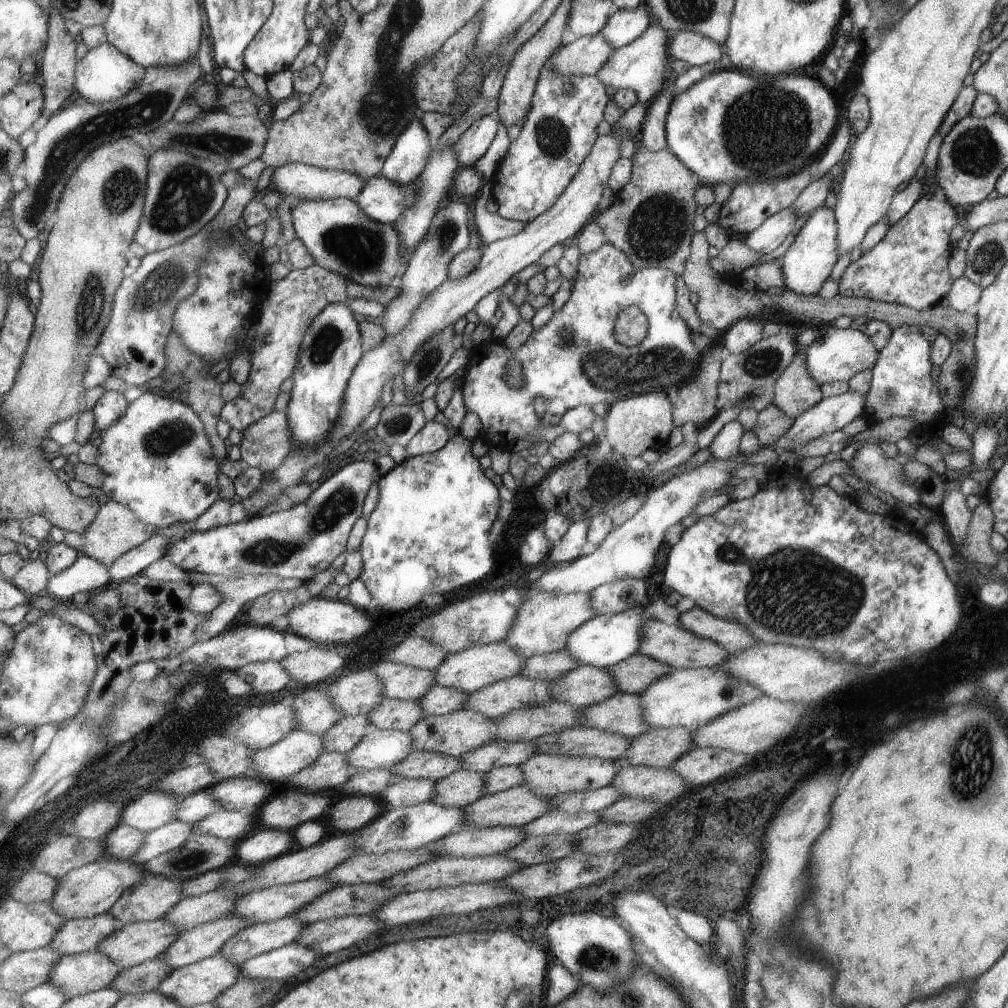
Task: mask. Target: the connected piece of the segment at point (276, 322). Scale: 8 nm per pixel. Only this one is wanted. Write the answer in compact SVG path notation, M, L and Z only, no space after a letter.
M316 264L305 269L292 269L282 280L272 281L260 306L259 316L253 322L255 345L251 352L248 378L241 386L240 394L224 403L219 417L225 418L232 428L241 431L270 415L275 410L282 384L298 366L304 335L315 322L316 316L329 304L345 303L346 300L346 279Z

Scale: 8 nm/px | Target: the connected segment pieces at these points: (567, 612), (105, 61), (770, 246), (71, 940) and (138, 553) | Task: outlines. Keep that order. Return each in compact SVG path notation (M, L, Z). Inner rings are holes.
M538 593L534 594L521 607L515 626L504 642L513 649L519 650L523 656L562 651L567 647L567 640L574 634L575 628L584 626L595 618L594 606L591 604L590 593Z
M106 42L88 51L82 62L77 63L74 86L75 91L86 101L103 103L118 100L132 92L134 88L139 87L139 82L145 75L146 69L143 66L136 64L131 57Z
M792 206L778 211L770 219L766 219L755 231L748 233L744 242L760 254L768 254L778 248L794 230L794 223L798 218Z
M110 913L72 919L59 928L49 947L56 949L62 956L94 951L108 935L114 934L123 925L123 922L116 920Z
M154 534L139 547L125 552L109 566L111 585L121 583L135 574L142 573L147 566L164 557L172 539Z

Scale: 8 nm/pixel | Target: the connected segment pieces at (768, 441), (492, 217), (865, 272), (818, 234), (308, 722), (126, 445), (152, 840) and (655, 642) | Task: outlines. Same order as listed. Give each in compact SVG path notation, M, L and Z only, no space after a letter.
M773 402L758 413L757 422L752 429L764 448L771 446L792 426L794 419L786 416Z
M484 180L480 197L474 202L474 222L484 244L516 236L524 228L524 223L502 218L497 212L489 212L486 204L492 197L492 180Z
M940 191L921 196L900 220L886 229L884 238L875 247L855 255L855 259L844 269L840 277L839 295L896 303L917 311L943 303L953 283L948 272L948 258L953 251L949 239L950 232L956 224L961 223L961 214L962 210L950 203Z
M826 206L816 210L781 258L783 285L789 291L803 297L813 297L819 294L824 283L831 278L832 269L840 256L839 238L836 238L837 220L834 220L834 213L835 211Z
M314 686L304 690L302 694L294 694L288 702L295 710L296 730L304 731L305 733L320 735L329 728L332 728L332 725L336 724L343 717L327 695L321 690L317 691Z
M149 389L128 405L126 412L99 436L97 464L102 469L101 486L110 501L128 505L150 528L167 527L176 522L199 518L220 497L218 496L219 458L207 435L203 417L180 397Z
M174 819L149 833L146 832L144 842L129 860L143 865L155 856L182 846L184 841L192 834L191 826L190 823L186 824Z
M648 619L644 628L646 639L642 642L642 647L637 652L639 655L657 660L672 669L697 669L702 667L718 667L728 655L732 655L719 644L706 640L684 630L678 624L668 625L656 619Z

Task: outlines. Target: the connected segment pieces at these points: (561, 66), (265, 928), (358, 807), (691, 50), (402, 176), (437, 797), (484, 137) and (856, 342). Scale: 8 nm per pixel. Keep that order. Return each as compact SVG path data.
M602 33L586 35L564 44L549 66L559 75L595 75L612 53L612 45Z
M293 916L248 925L232 936L219 953L241 965L252 957L292 944L305 926Z
M349 795L331 804L328 818L334 830L352 834L370 824L380 814L380 802L368 796Z
M668 31L668 34L672 60L684 60L699 67L702 64L715 64L718 68L725 66L725 48L711 38L690 31Z
M418 116L418 118L412 119L411 122L407 124L406 130L404 130L398 140L396 140L390 158L383 164L382 176L389 178L392 182L399 185L415 182L422 172L422 169L426 166L432 151L433 144L429 139L426 127L423 127L420 116Z
M459 768L451 775L437 780L431 801L440 806L463 809L486 794L484 774Z
M492 114L479 118L463 134L453 148L458 156L460 166L474 167L476 162L484 156L492 140L496 138L498 120Z
M826 325L822 338L803 348L802 353L806 355L809 373L821 386L834 381L848 382L859 372L874 369L876 361L879 359L879 350L872 339L854 326L841 329L834 325Z

